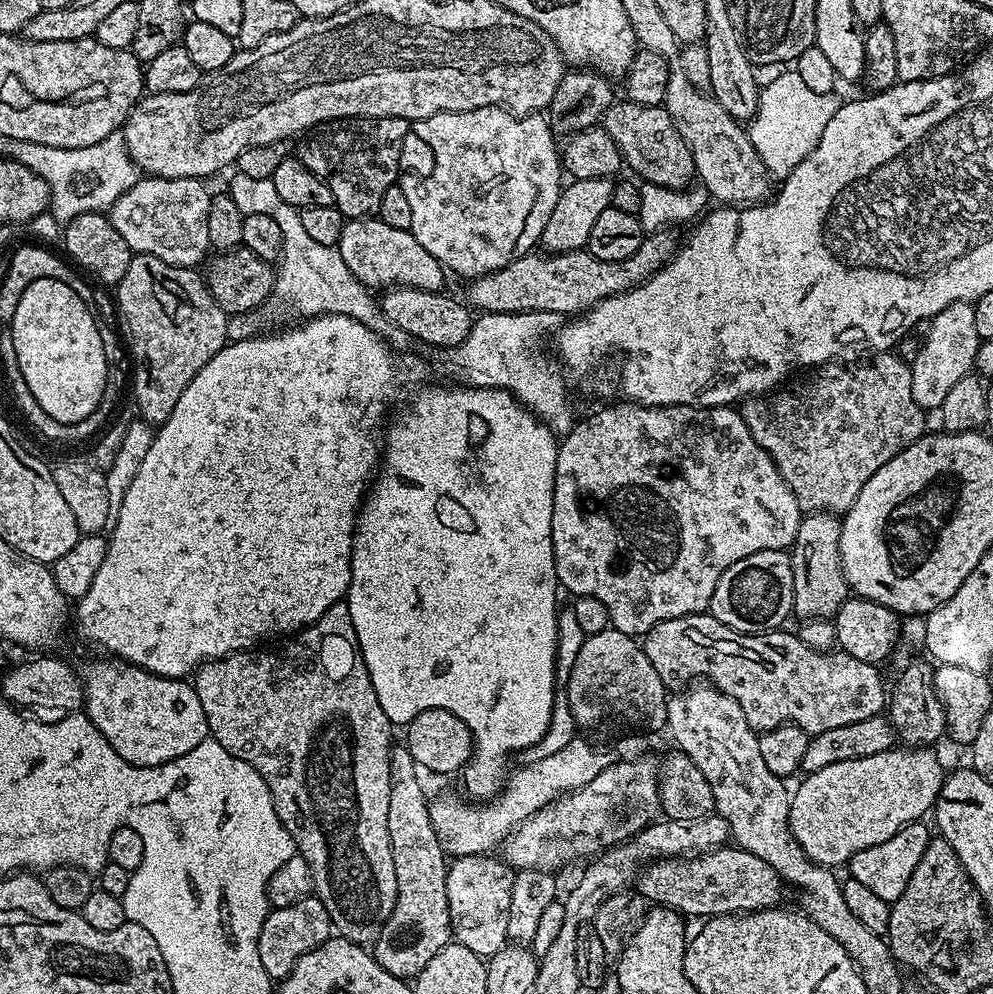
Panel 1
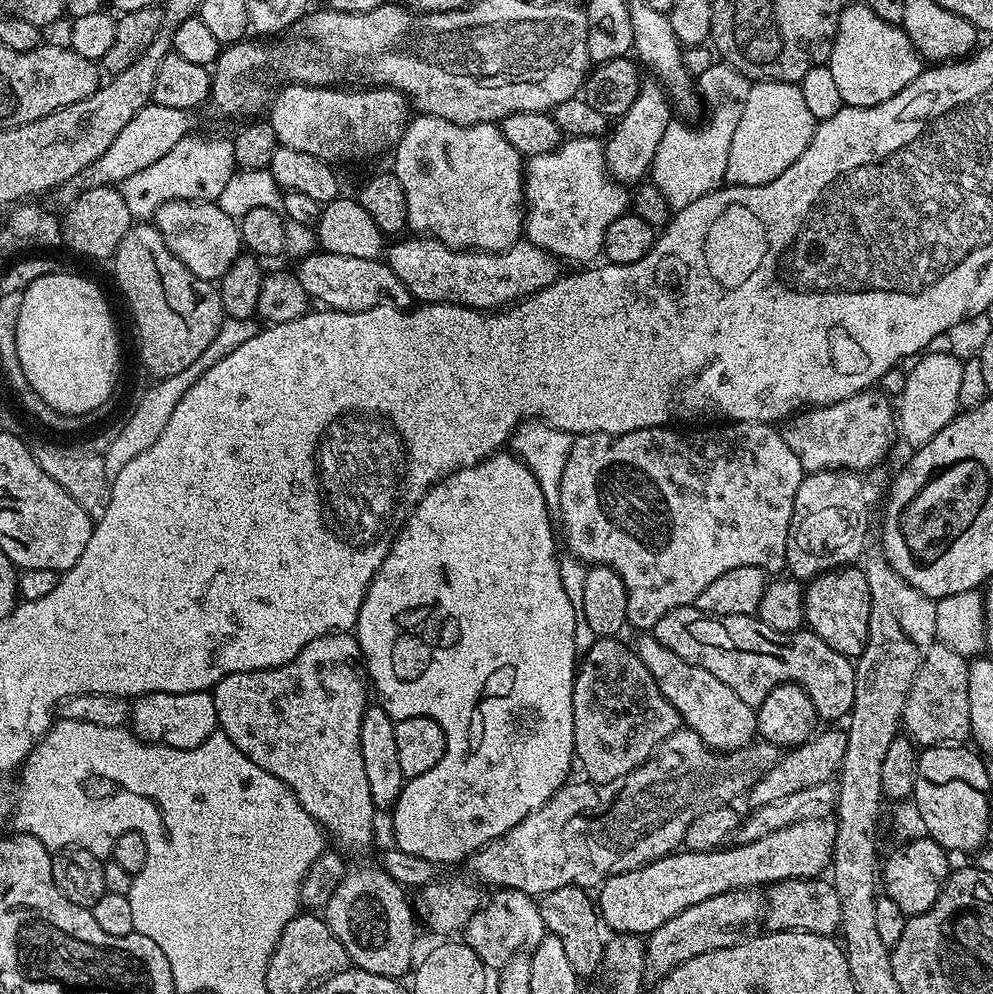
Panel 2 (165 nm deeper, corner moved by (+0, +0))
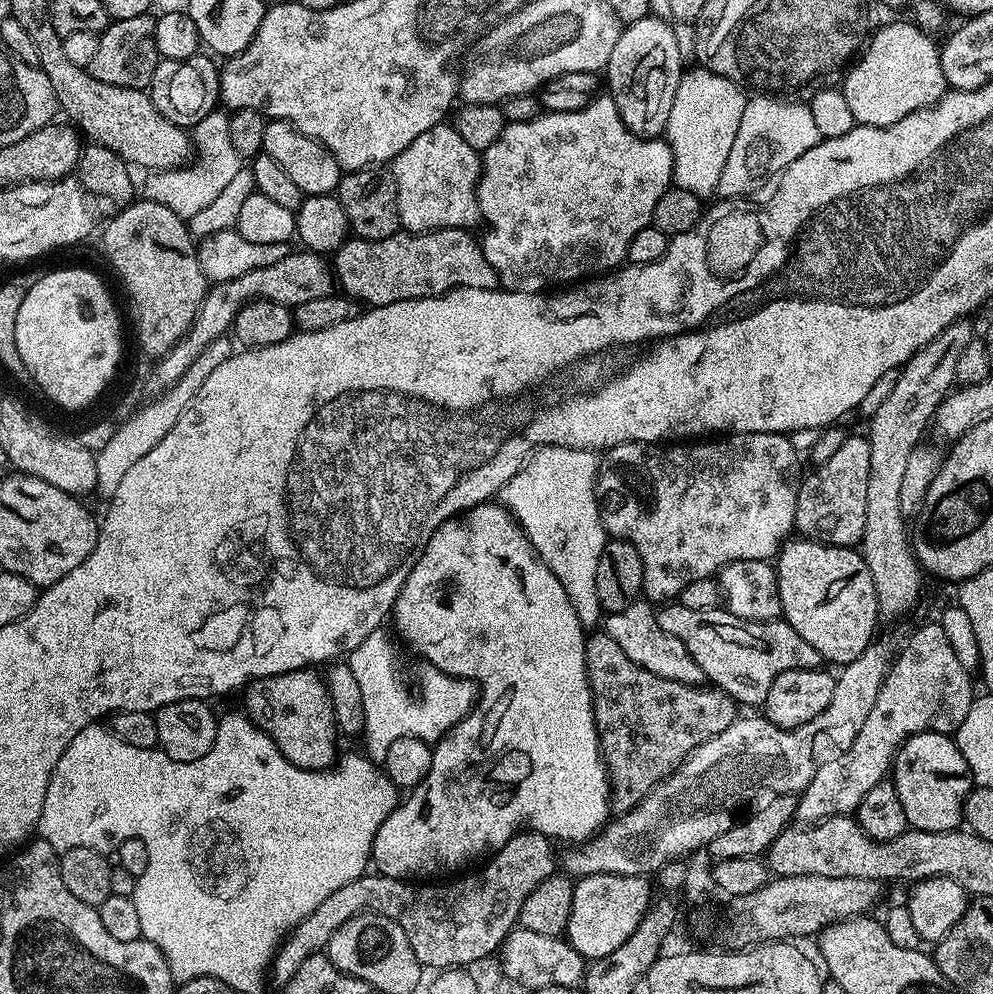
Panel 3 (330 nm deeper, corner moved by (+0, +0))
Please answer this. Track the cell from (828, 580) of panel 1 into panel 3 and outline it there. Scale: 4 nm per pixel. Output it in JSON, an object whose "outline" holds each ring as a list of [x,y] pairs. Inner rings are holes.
{"outline":[[[867,435],[844,440],[820,465],[816,472],[803,477],[796,503],[797,533],[833,544],[839,548],[859,545],[866,526],[866,482],[870,478],[870,442]]]}

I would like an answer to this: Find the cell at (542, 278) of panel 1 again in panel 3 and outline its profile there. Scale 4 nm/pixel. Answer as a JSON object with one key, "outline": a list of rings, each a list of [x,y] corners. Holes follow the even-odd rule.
{"outline":[[[439,228],[437,232],[405,232],[403,230],[395,232],[390,238],[382,238],[381,240],[361,240],[359,238],[349,238],[345,240],[344,245],[334,253],[334,280],[338,285],[339,291],[343,295],[357,301],[365,302],[372,306],[386,306],[394,302],[402,302],[403,300],[417,300],[418,298],[426,298],[427,296],[440,296],[443,292],[449,292],[455,288],[494,288],[497,287],[496,271],[494,266],[490,266],[490,262],[486,262],[484,257],[484,249],[479,243],[472,241],[471,231],[463,228]]]}

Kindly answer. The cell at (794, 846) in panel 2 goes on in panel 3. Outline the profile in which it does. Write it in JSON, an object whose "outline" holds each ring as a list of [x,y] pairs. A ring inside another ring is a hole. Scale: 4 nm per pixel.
{"outline":[[[609,872],[579,877],[572,886],[574,902],[570,902],[568,944],[588,962],[606,958],[606,954],[618,950],[638,930],[638,922],[642,922],[653,902],[654,888],[648,882],[648,876],[619,876]]]}

